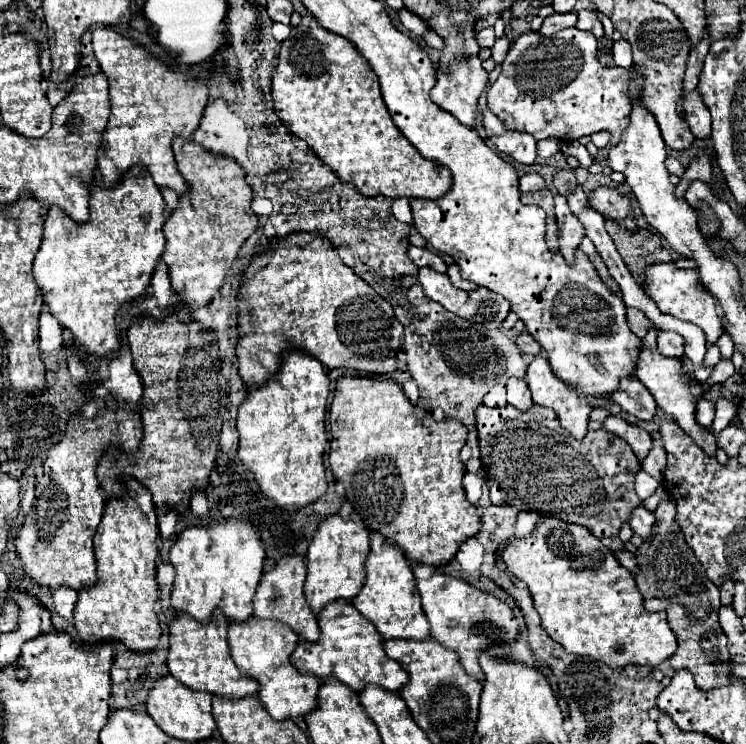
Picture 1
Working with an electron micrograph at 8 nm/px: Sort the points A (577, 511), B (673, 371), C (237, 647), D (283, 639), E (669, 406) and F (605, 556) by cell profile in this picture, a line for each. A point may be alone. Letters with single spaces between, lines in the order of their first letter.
A
B E
C D
F

